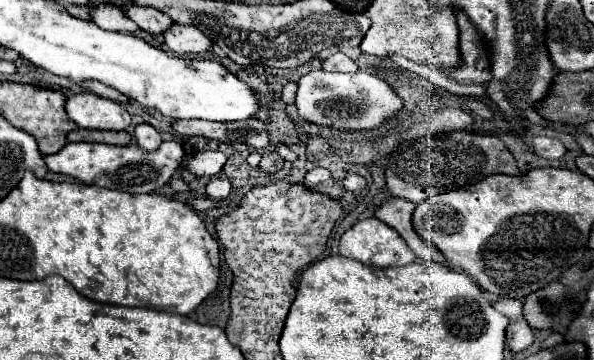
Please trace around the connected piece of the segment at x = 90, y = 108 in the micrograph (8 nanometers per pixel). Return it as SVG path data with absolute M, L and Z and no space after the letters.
M81 92L67 100L67 116L79 128L99 128L99 130L127 130L131 124L131 114L125 106L101 98L93 92Z

